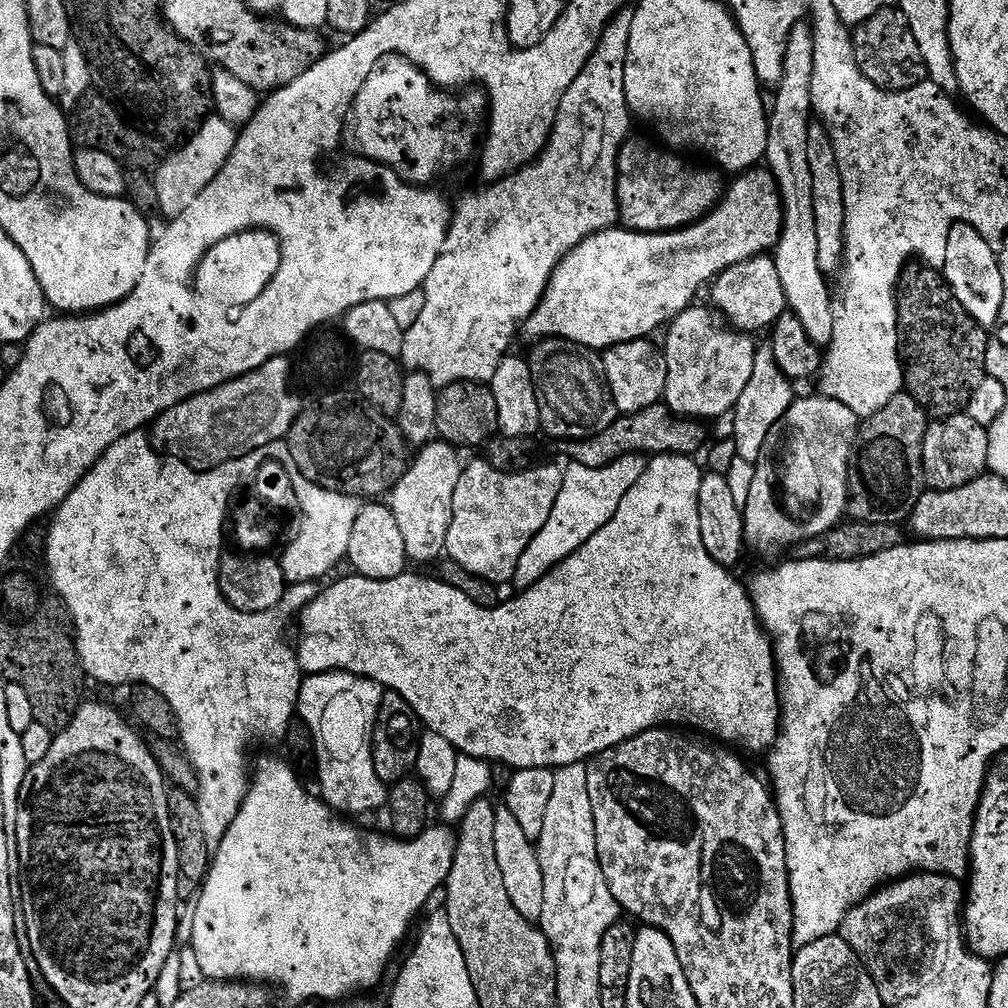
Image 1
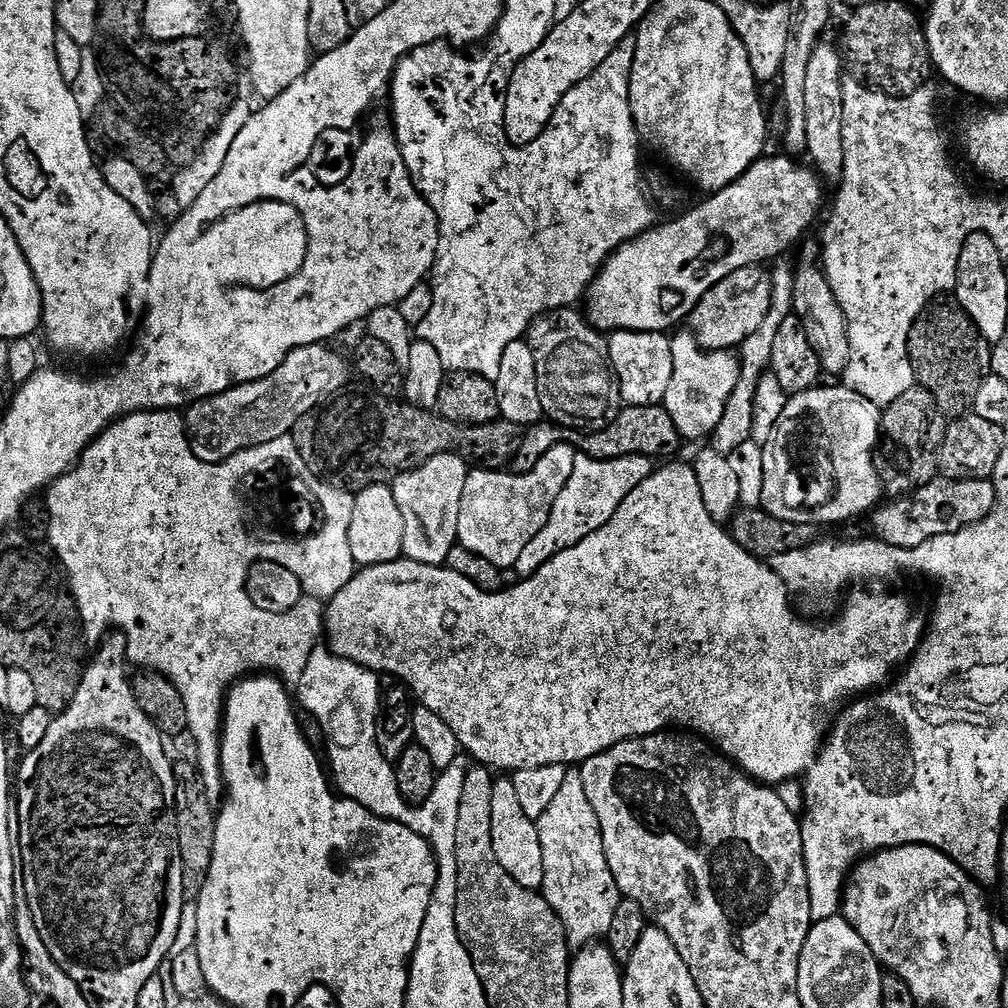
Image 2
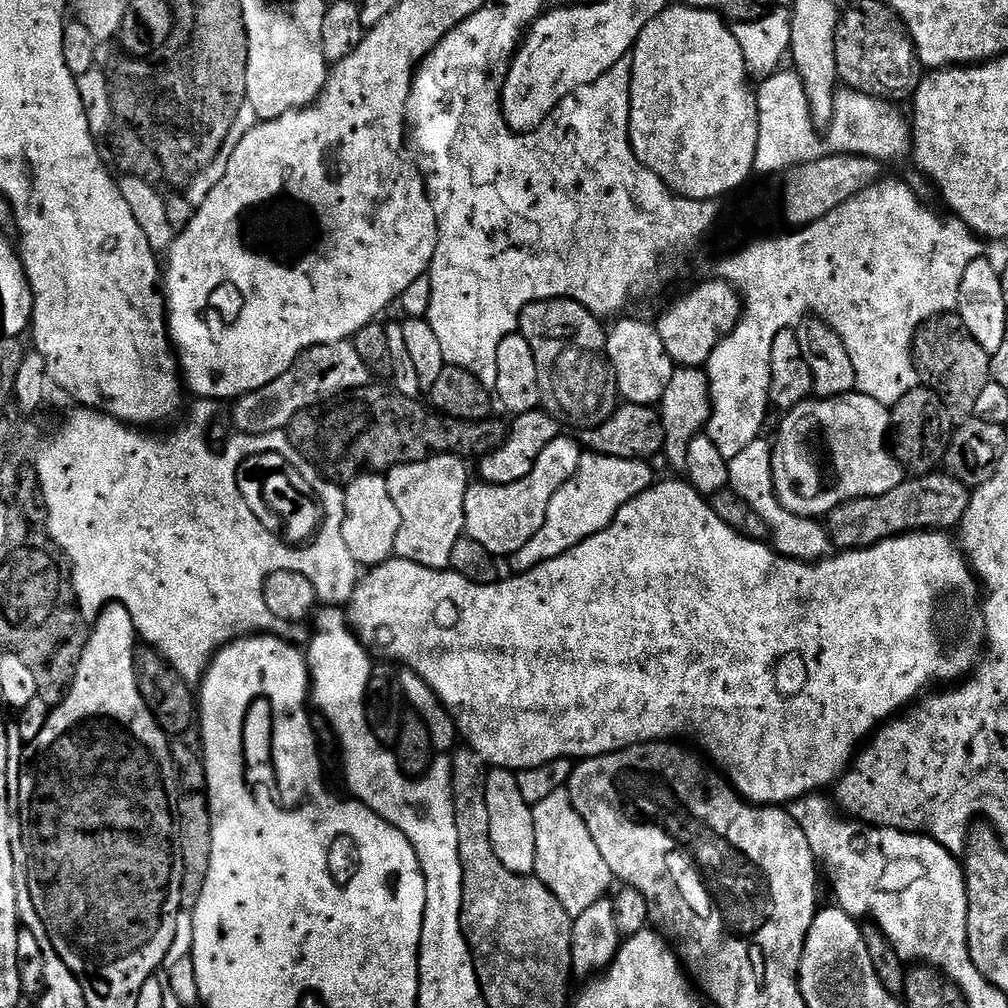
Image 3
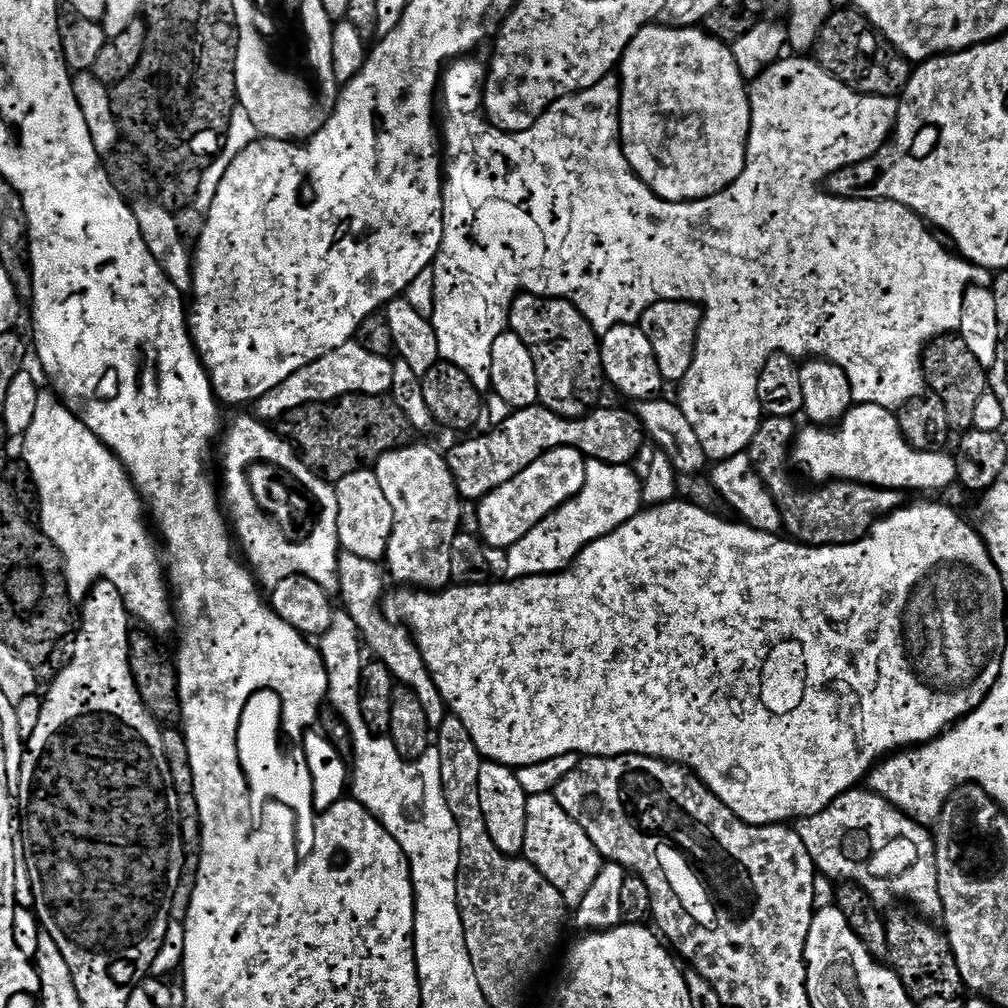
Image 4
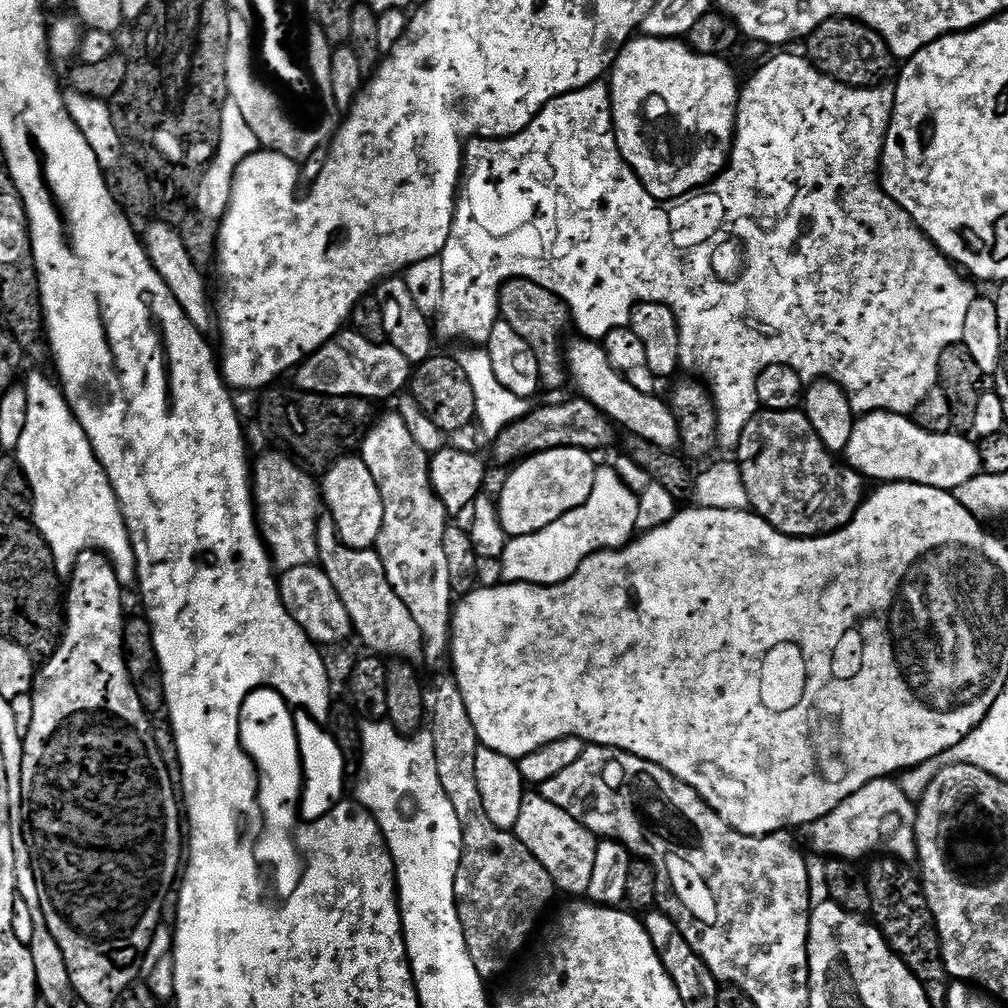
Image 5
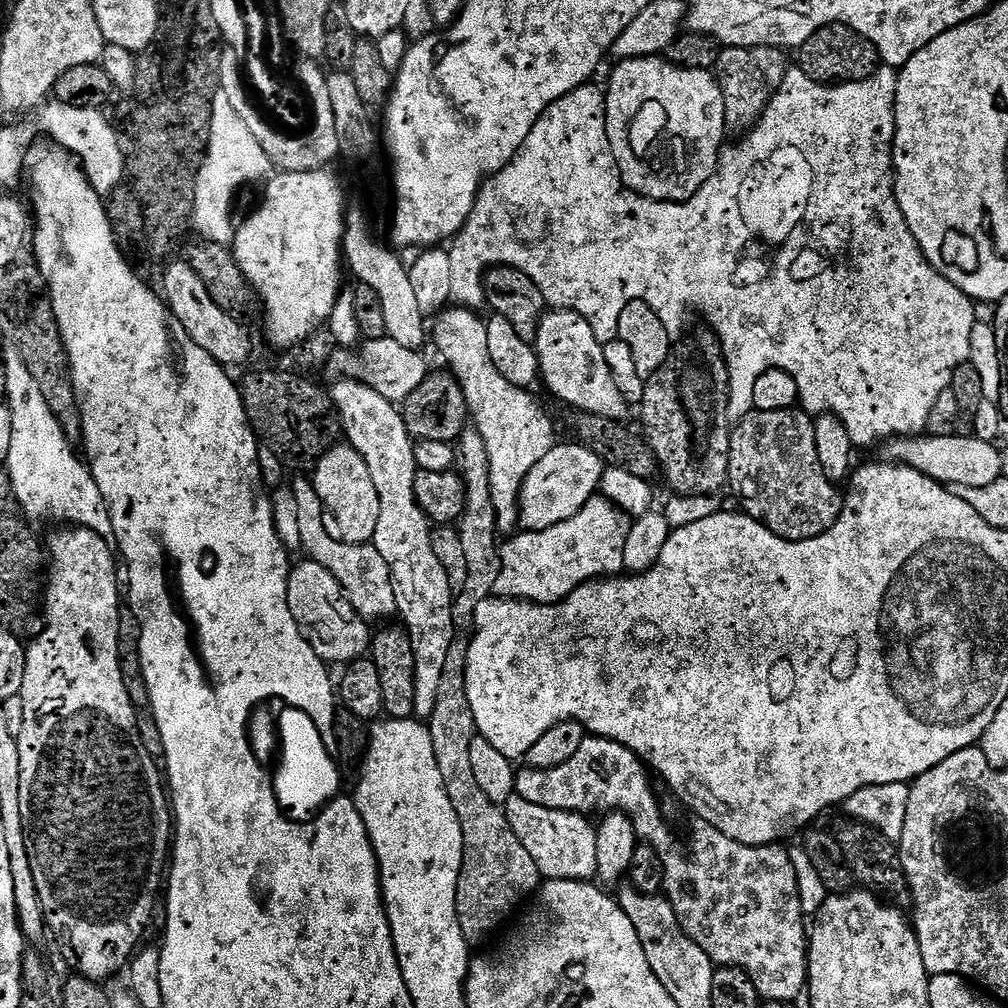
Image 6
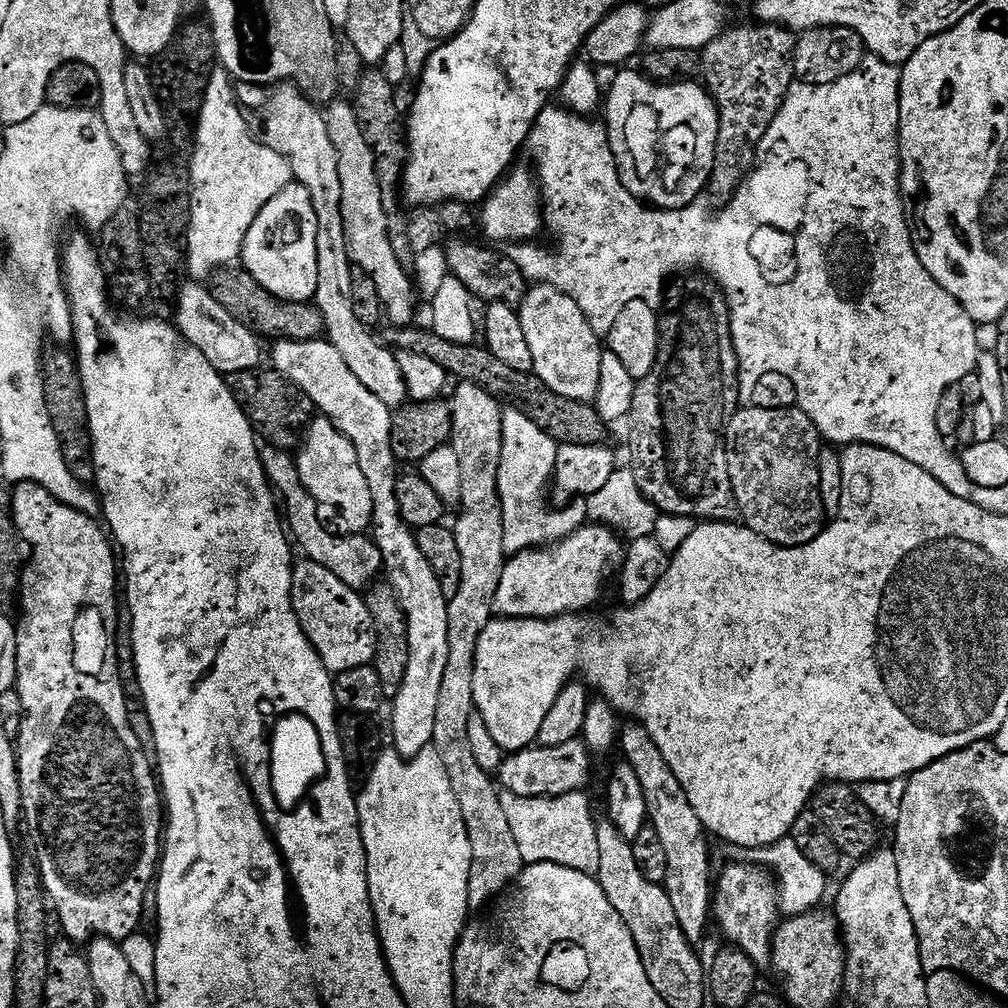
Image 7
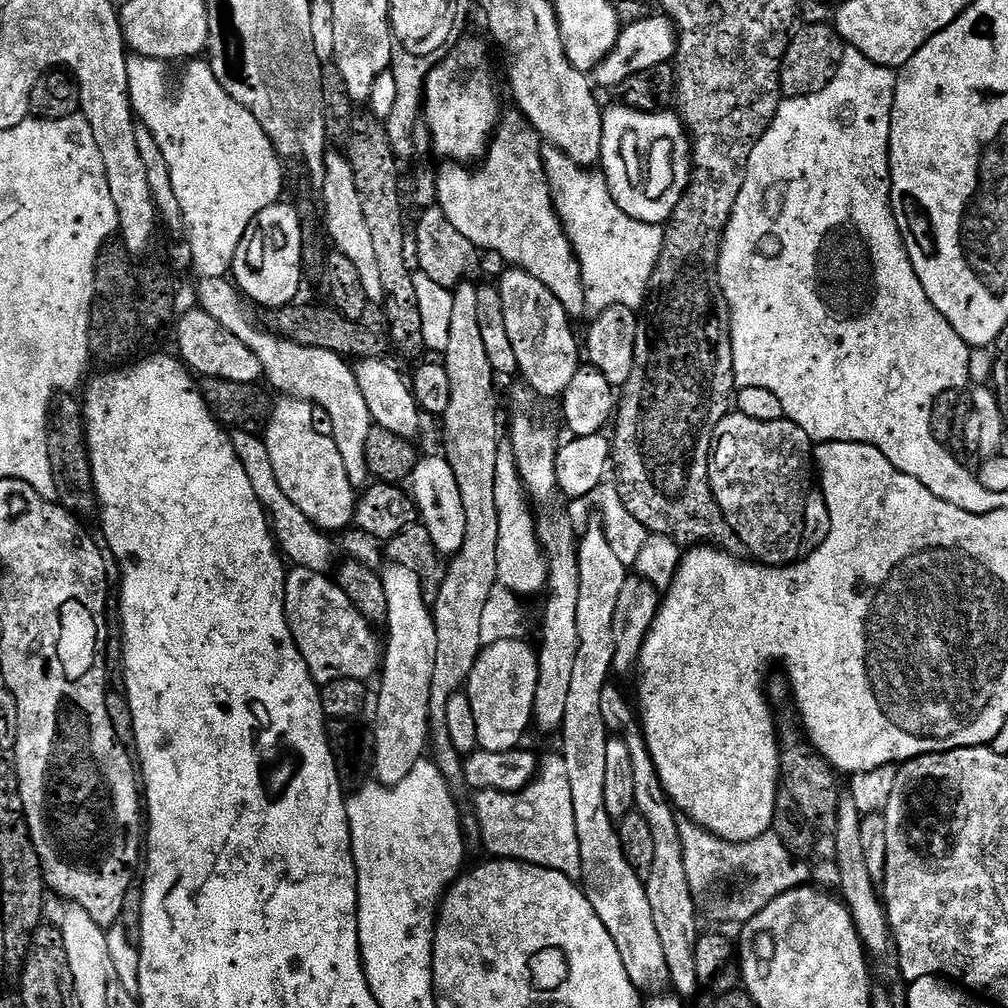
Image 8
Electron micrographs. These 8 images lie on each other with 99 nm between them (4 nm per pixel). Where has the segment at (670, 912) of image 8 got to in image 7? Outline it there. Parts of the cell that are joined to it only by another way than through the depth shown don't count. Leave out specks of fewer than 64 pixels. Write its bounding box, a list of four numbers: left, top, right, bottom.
[630,745,712,944]

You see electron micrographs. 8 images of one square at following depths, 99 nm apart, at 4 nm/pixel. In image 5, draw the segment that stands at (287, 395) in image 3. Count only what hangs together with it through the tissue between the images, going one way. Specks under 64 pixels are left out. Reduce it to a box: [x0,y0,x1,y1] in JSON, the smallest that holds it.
[295,331,413,402]

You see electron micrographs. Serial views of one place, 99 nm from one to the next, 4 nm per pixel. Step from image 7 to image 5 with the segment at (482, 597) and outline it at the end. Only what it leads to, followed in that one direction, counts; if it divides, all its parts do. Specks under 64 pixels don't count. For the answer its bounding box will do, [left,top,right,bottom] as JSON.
[430,674,558,978]

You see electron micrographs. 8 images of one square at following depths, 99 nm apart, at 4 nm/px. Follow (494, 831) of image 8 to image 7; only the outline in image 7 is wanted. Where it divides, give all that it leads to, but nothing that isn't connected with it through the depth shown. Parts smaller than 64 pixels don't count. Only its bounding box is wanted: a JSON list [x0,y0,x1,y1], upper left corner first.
[500,791,598,873]

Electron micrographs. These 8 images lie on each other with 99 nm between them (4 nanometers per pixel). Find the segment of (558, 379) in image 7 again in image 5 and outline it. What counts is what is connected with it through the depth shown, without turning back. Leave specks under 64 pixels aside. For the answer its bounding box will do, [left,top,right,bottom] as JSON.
[566,338,680,451]

